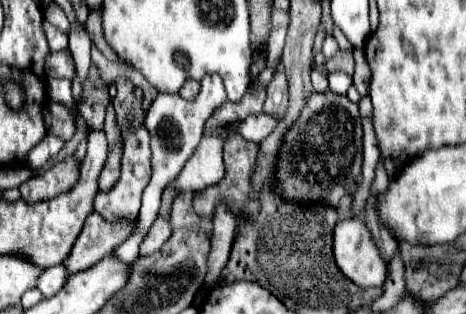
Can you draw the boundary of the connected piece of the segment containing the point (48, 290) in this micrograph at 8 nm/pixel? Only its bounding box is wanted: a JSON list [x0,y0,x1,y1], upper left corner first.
[37,266,71,296]

